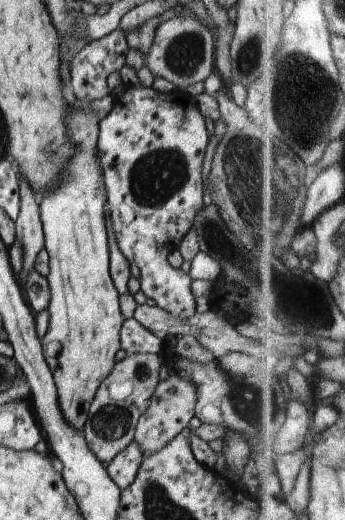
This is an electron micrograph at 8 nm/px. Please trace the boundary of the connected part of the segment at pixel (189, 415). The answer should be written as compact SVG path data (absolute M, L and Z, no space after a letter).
M181 373L169 375L160 379L151 399L147 411L141 415L135 428L134 441L141 447L144 455L155 453L163 449L171 439L175 439L183 429L189 426L189 421L195 417L197 403L197 389L189 379Z

